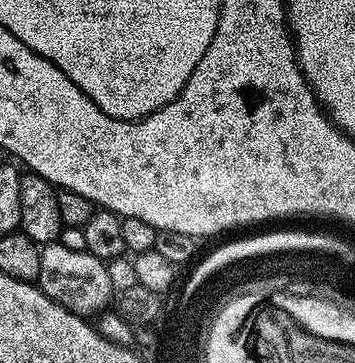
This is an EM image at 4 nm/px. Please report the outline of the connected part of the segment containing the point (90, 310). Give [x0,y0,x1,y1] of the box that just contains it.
[36,242,112,319]

